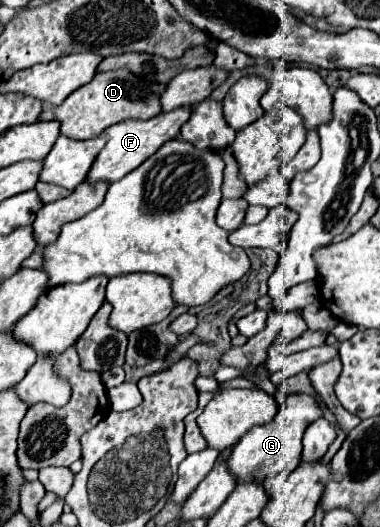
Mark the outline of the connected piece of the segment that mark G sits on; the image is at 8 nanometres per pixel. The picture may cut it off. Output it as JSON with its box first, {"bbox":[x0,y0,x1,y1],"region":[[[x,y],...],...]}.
{"bbox":[227,389,323,482],"region":[[[278,389],[274,398],[279,406],[275,418],[267,424],[253,426],[233,446],[233,452],[227,464],[229,464],[229,470],[237,476],[237,482],[251,482],[251,480],[261,482],[267,476],[273,476],[281,470],[289,470],[289,468],[295,470],[299,466],[297,456],[301,456],[301,440],[305,430],[309,428],[309,424],[313,424],[323,416],[321,406],[309,394],[286,394]]]}

